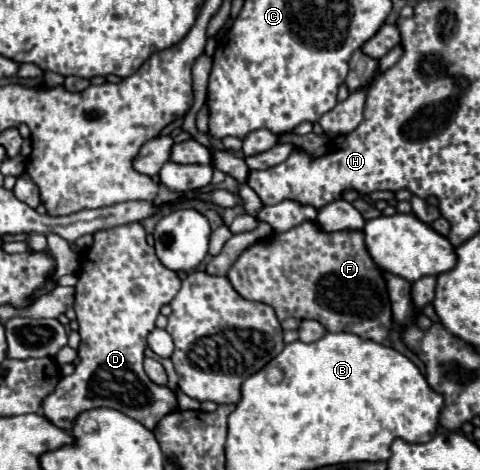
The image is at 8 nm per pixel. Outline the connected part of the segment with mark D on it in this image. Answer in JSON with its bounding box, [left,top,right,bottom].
[42,222,180,432]

